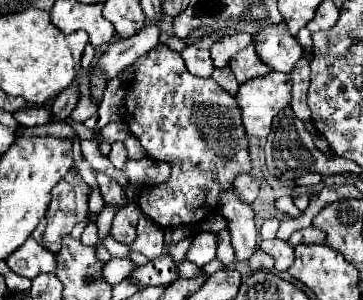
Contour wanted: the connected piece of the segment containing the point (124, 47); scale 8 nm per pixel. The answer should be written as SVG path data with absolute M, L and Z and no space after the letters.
M146 25L144 29L140 29L140 33L124 39L124 41L116 41L112 43L106 53L98 59L96 69L100 69L108 79L116 77L122 69L126 69L128 65L132 65L132 61L136 61L138 57L142 57L144 53L148 53L152 47L158 45L158 27Z

